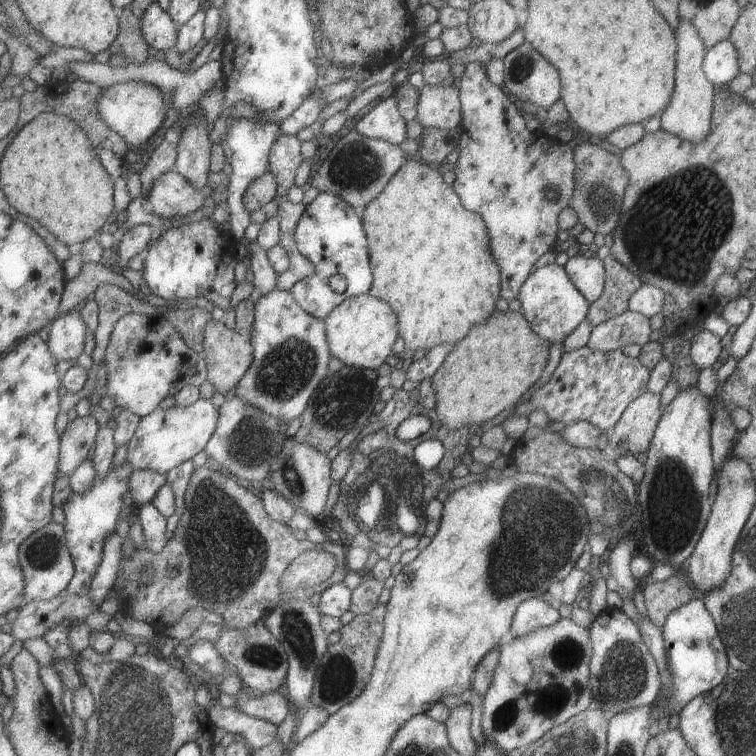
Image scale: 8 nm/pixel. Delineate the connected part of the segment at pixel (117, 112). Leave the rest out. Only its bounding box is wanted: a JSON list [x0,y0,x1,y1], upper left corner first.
[102,81,168,146]

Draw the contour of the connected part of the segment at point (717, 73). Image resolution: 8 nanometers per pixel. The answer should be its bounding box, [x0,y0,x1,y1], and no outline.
[703,40,740,86]

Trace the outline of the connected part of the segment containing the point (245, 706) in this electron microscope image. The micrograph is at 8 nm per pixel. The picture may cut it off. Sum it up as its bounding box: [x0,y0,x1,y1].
[237,692,293,725]

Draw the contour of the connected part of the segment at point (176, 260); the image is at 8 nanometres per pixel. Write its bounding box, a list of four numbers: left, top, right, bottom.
[143,217,238,311]

